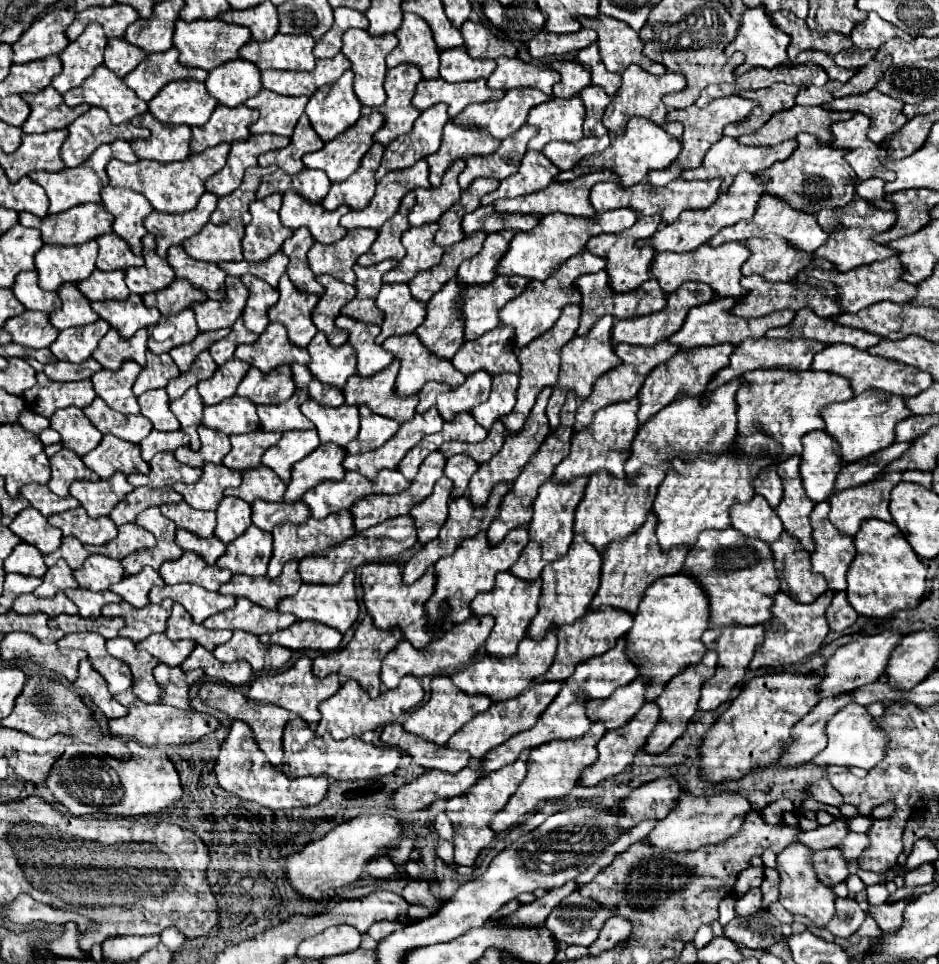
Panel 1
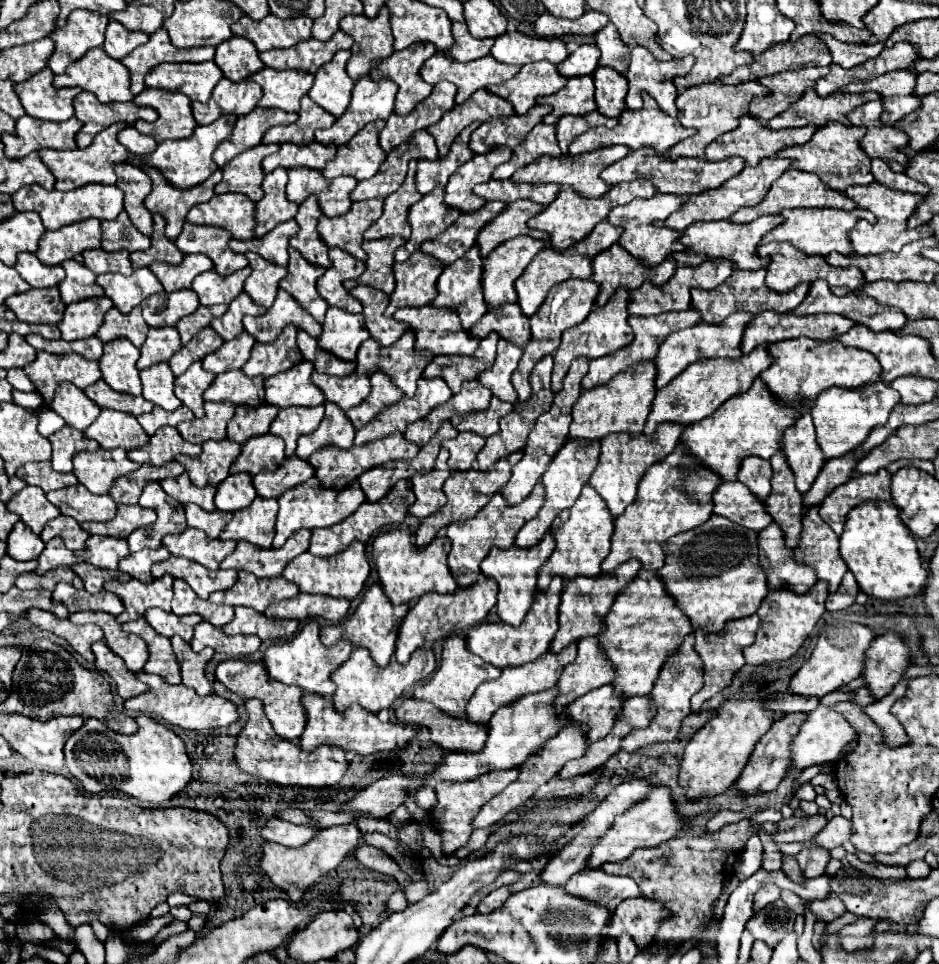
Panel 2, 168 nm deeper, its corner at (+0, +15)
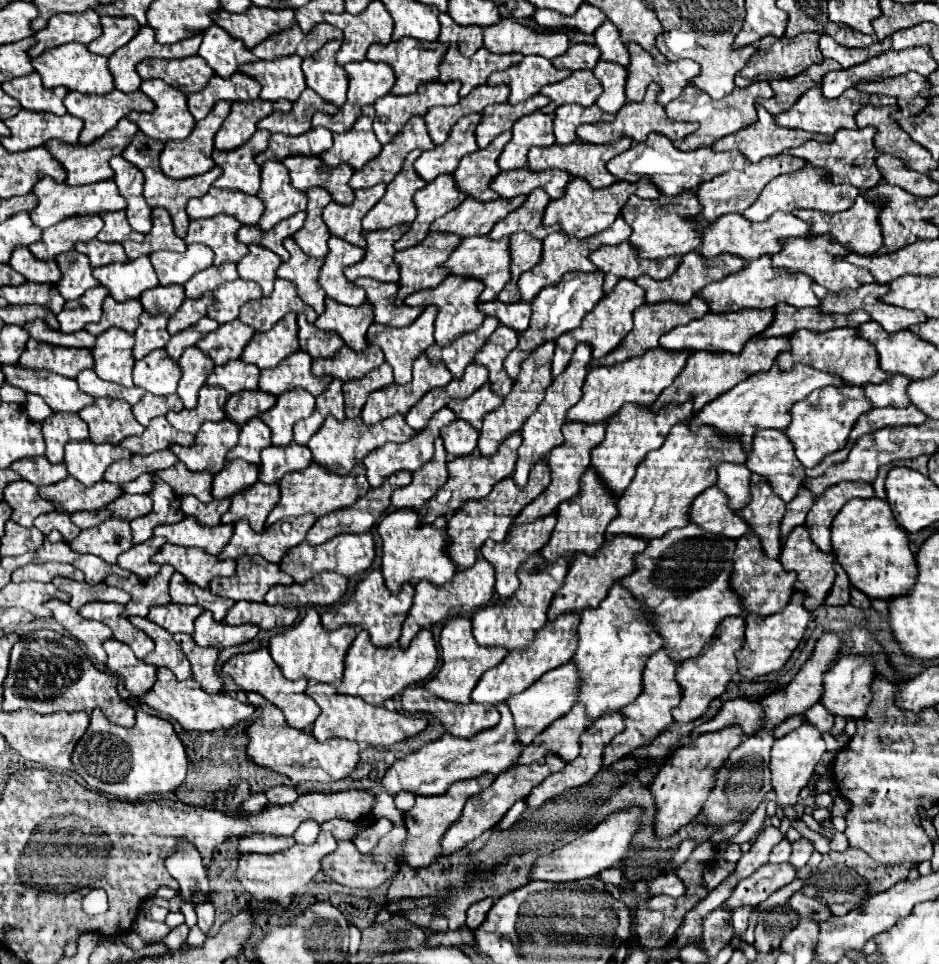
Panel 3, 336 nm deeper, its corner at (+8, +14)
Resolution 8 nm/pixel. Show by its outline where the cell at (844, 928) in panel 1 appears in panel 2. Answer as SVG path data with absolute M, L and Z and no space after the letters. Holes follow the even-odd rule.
M830 892L828 898L824 900L814 900L812 902L812 912L816 914L818 920L824 920L824 922L832 922L836 918L840 918L844 912L846 912L846 906L844 902L836 896L836 892Z

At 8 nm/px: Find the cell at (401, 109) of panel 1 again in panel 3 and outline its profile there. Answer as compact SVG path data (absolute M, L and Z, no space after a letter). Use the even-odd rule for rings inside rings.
M402 37L400 41L390 41L388 45L382 45L382 43L374 43L370 49L368 49L368 59L370 61L384 61L388 65L392 65L394 73L396 73L396 85L392 87L392 93L394 95L410 95L416 91L416 87L424 81L438 81L438 67L448 51L448 43L428 43L428 41L418 41L418 39L412 39L412 37Z

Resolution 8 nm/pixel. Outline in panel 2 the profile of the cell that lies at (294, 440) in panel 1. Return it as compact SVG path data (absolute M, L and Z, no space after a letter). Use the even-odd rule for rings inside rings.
M324 406L316 408L282 408L270 426L270 434L280 436L286 442L286 456L294 456L300 436L318 428L324 418Z

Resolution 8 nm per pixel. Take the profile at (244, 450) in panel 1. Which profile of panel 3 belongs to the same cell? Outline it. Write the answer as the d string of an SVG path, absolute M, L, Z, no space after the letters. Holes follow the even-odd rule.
M264 391L236 393L230 395L230 399L226 401L226 415L230 421L234 421L240 427L248 419L258 417L260 413L272 409L274 403L276 403L276 395L272 393L264 393Z

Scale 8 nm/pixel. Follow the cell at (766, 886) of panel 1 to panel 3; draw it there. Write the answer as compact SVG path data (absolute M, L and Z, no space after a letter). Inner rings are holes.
M740 907L740 909L736 909L736 911L732 913L734 931L738 931L738 933L746 931L746 927L748 927L748 915L752 913L752 909L754 909L754 907Z

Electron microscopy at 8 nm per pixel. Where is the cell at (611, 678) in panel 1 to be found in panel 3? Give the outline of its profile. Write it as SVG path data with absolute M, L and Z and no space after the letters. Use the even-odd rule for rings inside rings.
M564 663L564 665L544 673L534 685L524 689L522 693L508 697L506 705L510 707L510 713L514 717L514 729L516 729L518 743L520 745L532 743L532 739L540 731L544 731L552 721L556 721L558 717L562 717L576 705L578 693L580 693L580 679L578 679L576 667L572 663Z

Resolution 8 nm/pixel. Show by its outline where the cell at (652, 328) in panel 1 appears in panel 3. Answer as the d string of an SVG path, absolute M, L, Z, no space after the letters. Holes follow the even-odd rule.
M690 251L682 257L682 265L680 269L668 277L668 279L662 279L662 281L656 281L648 275L642 275L636 279L638 285L642 285L646 289L646 303L658 303L658 301L690 301L700 289L704 289L708 283L714 283L714 281L720 281L732 273L738 273L746 267L748 263L736 255L730 255L730 253L722 253L718 257L712 257L712 259L704 259L698 251Z

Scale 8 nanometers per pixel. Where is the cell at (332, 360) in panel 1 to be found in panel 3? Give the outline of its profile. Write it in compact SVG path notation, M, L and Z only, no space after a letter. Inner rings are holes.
M326 299L326 311L316 319L316 327L338 333L344 343L356 351L368 347L366 331L374 323L374 309L366 301L358 307L342 305L334 299Z

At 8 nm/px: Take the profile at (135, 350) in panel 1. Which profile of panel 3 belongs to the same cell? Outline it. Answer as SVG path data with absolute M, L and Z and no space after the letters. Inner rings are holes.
M110 295L104 299L102 309L104 309L102 319L98 323L90 323L90 325L84 327L94 337L98 337L102 331L106 331L110 327L118 327L118 329L124 329L128 333L134 333L136 331L136 325L138 325L138 317L144 311L142 309L142 303L138 299L118 303Z

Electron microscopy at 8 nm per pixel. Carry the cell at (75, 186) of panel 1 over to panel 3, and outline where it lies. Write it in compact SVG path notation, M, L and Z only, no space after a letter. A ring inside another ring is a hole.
M124 117L112 131L108 131L104 137L96 139L90 145L80 145L80 143L78 145L70 145L70 143L62 143L62 141L52 139L52 141L46 143L46 147L64 165L64 169L68 173L68 177L66 177L68 185L86 185L86 183L106 181L106 179L114 177L114 171L112 171L112 167L110 167L108 161L110 161L110 157L120 155L126 149L128 141L134 137L136 131L138 131L138 125L134 125L128 117Z

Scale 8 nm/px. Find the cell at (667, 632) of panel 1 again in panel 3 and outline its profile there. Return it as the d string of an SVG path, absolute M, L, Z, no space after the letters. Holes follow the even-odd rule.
M614 583L608 597L596 609L584 609L580 617L580 643L572 663L580 677L578 703L584 705L588 721L594 723L604 713L614 713L636 699L644 663L664 643L652 625L640 617L640 601L636 601L620 583Z

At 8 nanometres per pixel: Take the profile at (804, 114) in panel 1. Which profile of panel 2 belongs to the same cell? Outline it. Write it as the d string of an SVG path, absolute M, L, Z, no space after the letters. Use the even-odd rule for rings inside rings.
M814 90L804 92L804 96L792 104L792 108L784 110L782 114L774 116L766 122L770 130L782 130L782 128L800 128L800 126L822 126L826 120L836 120L842 124L848 124L846 114L870 100L878 100L876 92L864 92L864 94L842 94L834 92L826 98L820 98Z

